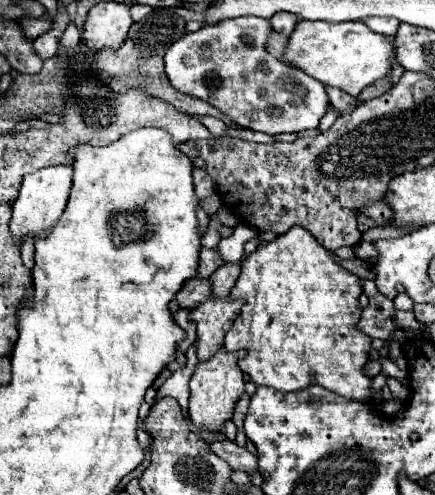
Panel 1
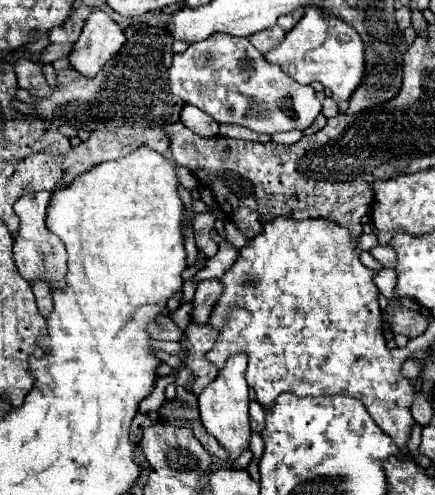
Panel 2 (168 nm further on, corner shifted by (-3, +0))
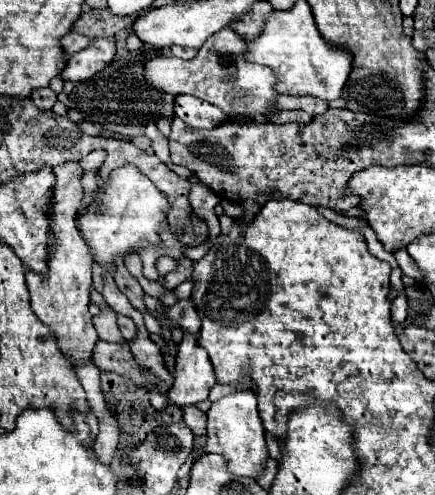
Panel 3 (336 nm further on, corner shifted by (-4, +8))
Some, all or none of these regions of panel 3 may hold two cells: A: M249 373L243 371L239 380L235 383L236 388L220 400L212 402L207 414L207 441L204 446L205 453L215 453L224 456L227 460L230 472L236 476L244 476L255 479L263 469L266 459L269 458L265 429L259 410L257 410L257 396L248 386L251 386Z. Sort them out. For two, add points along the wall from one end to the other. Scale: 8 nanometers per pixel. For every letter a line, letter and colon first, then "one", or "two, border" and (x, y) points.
A: one

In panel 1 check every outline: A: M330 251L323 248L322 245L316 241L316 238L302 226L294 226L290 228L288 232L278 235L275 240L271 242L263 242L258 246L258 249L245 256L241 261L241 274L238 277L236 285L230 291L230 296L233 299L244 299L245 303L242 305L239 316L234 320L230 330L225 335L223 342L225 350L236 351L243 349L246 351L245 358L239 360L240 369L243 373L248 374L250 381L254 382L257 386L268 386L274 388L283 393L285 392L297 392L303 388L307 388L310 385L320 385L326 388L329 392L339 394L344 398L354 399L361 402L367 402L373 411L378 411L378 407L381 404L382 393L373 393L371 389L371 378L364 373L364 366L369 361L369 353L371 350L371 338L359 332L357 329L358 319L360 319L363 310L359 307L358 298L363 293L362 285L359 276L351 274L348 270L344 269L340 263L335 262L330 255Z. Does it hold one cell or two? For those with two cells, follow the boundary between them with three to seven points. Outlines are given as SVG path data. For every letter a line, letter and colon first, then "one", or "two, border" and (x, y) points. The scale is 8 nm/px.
A: one

